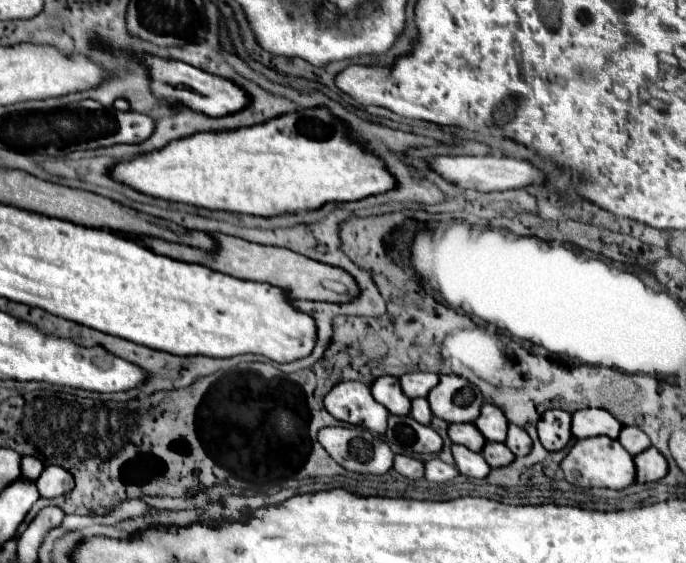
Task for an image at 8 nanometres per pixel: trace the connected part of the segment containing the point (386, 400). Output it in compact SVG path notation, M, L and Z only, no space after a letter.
M391 375L377 377L371 385L371 393L381 405L385 405L389 409L389 413L393 413L393 415L409 413L411 399L407 399L407 395L401 391L401 383L397 377L391 377Z

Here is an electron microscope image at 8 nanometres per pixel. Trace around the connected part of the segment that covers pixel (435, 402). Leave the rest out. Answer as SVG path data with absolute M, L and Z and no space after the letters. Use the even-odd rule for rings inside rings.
M441 375L439 385L431 389L427 399L429 399L433 415L447 421L447 423L471 423L479 417L479 411L483 405L481 391L475 385L471 385L467 379L457 377L457 375Z

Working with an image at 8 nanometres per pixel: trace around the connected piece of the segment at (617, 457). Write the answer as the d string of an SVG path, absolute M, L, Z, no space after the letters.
M591 437L579 439L567 457L561 461L565 471L565 479L579 487L607 487L607 489L625 489L635 483L635 463L633 455L625 451L625 447L617 439L609 437Z

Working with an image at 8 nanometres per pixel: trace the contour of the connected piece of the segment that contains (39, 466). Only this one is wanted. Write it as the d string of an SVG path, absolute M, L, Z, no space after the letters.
M25 457L21 465L23 465L23 477L29 477L31 481L35 481L41 475L41 471L45 469L45 465L37 457Z

